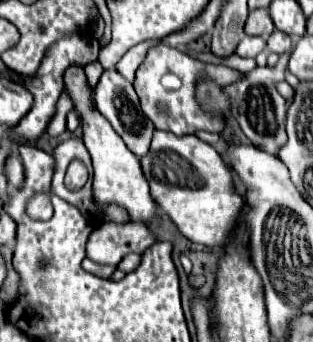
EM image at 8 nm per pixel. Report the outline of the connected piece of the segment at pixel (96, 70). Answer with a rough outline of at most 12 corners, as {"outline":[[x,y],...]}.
{"outline":[[98,60],[86,64],[84,71],[92,89],[103,72]]}

